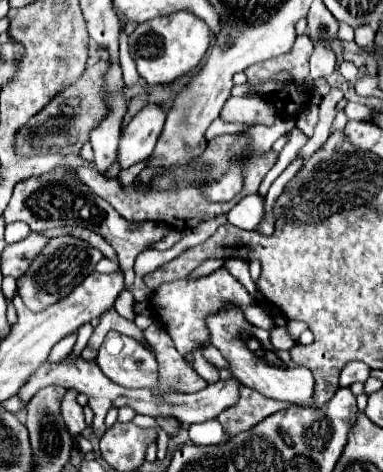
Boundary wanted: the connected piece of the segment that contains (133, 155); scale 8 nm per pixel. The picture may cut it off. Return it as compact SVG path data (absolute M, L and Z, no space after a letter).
M147 105L137 113L137 117L131 121L131 125L125 127L119 139L119 169L129 169L153 153L163 123L165 113L157 105Z

